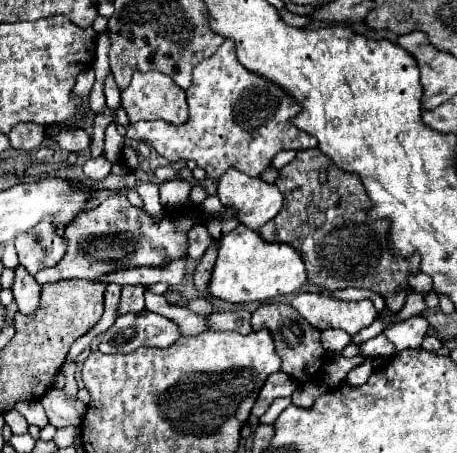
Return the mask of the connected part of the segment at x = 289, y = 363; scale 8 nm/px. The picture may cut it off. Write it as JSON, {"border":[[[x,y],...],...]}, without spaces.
{"border":[[[264,303],[252,313],[252,329],[268,329],[274,339],[276,353],[282,359],[282,371],[292,375],[296,381],[304,381],[308,377],[308,365],[318,365],[318,369],[326,363],[326,351],[322,351],[320,331],[312,327],[292,305],[286,303]]]}

